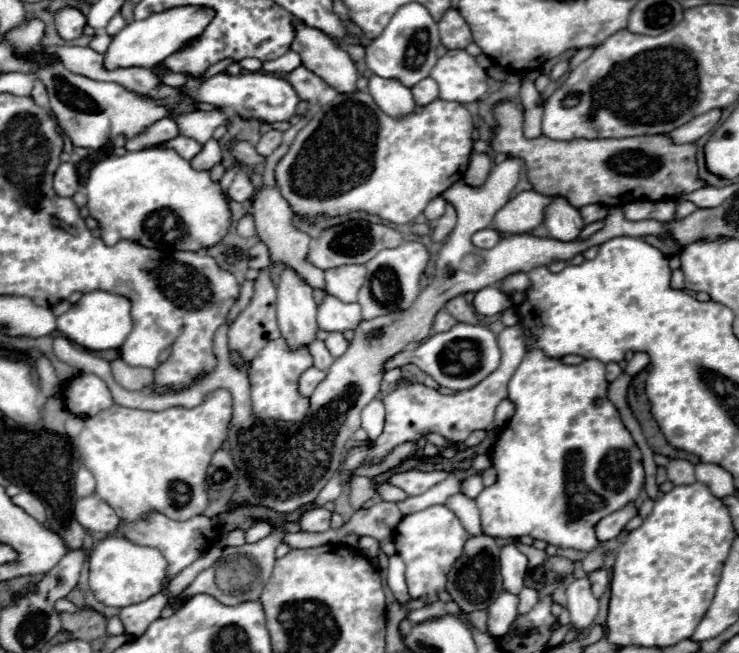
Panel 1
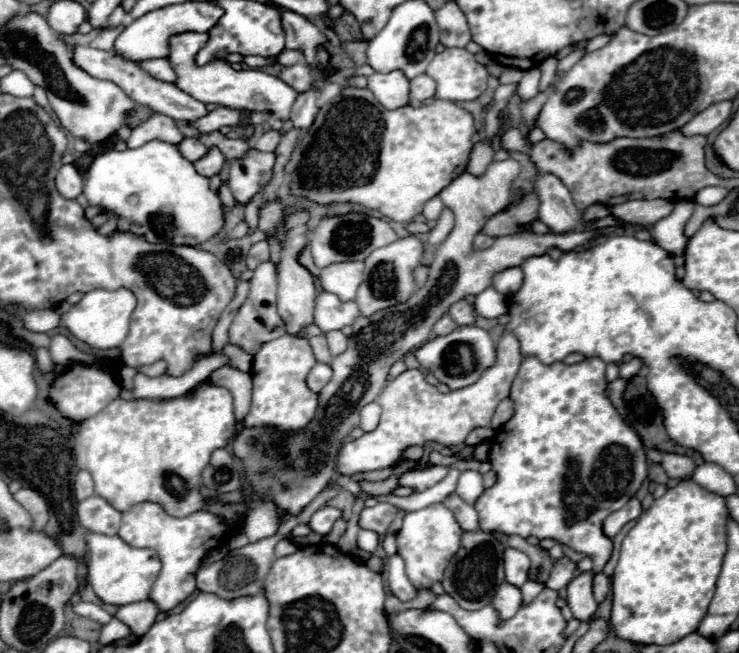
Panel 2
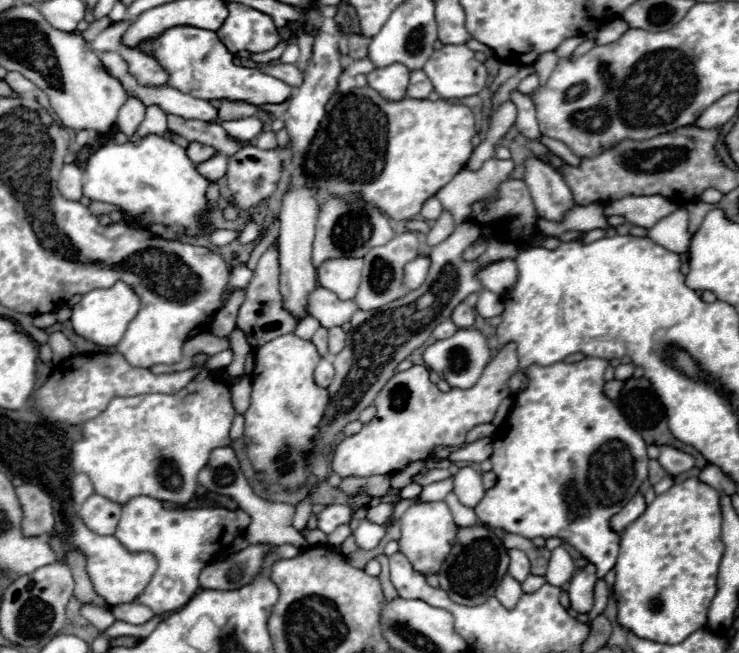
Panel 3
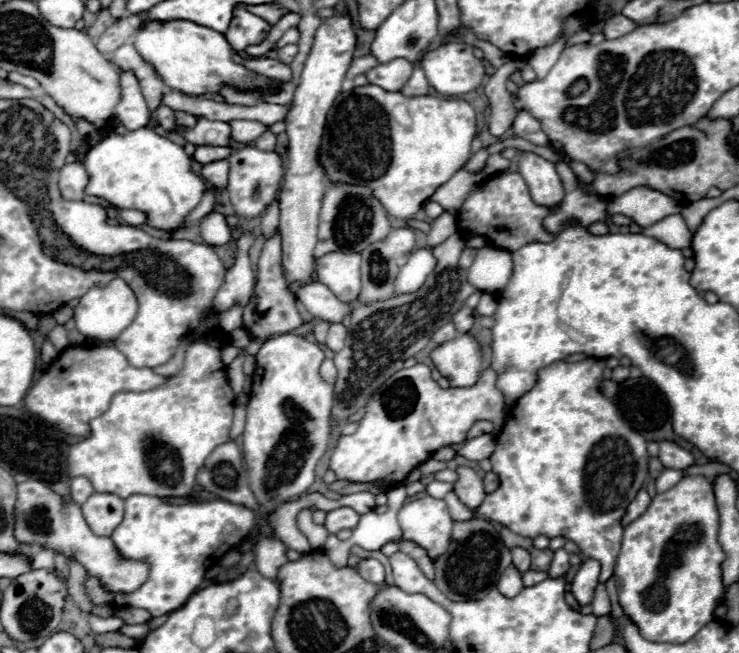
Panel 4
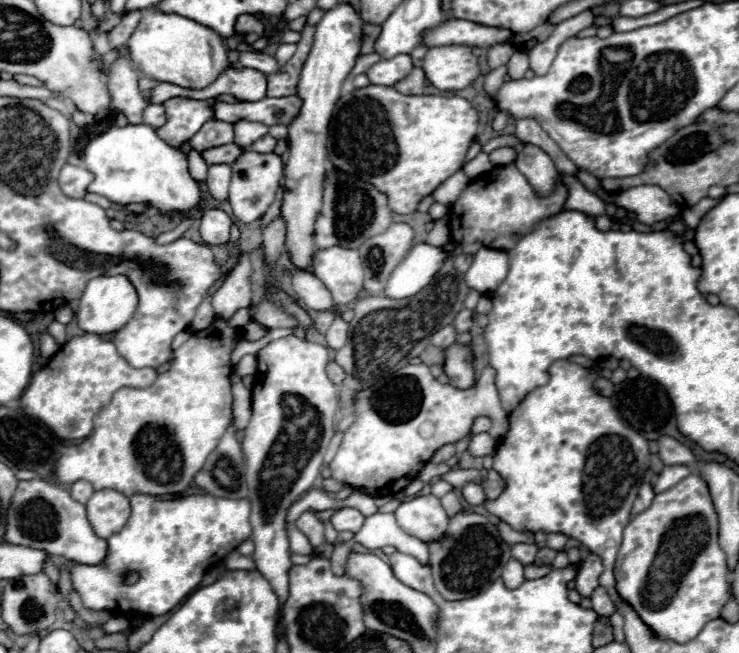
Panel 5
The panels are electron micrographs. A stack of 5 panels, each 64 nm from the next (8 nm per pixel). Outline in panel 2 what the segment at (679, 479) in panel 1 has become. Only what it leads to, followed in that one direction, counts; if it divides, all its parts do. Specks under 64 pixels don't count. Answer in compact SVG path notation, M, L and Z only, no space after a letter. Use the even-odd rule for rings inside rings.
M664 452L660 464L668 476L690 476L696 468L692 458L682 456L682 454L672 454L672 452Z

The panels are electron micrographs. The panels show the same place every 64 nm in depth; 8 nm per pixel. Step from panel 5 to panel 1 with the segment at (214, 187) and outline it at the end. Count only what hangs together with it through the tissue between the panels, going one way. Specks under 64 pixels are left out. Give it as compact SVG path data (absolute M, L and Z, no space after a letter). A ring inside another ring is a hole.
M208 140L202 148L202 152L190 162L194 170L212 170L216 164L222 162L222 150L216 140Z

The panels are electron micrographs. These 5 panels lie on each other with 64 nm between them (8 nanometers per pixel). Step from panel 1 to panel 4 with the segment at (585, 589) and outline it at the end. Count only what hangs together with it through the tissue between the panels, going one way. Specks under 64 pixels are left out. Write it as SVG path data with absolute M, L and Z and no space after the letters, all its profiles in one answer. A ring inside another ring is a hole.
M584 560L580 570L574 574L572 580L572 594L576 596L576 600L580 604L588 604L592 600L594 588L598 584L598 576L600 576L600 562L598 560Z

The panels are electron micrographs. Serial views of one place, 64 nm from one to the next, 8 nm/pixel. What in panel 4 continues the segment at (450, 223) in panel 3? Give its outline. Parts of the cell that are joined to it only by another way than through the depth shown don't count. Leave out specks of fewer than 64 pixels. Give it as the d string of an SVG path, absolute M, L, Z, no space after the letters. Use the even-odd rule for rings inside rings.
M444 212L432 222L432 230L428 232L428 246L434 248L436 244L442 244L448 236L456 232L456 220L450 212Z

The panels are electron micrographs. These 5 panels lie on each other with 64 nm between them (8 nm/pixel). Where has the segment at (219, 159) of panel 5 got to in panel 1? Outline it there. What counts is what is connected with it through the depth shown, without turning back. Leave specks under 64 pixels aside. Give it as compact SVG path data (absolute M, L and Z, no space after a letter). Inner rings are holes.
M176 136L174 140L164 142L164 144L170 146L170 148L174 148L184 160L192 160L200 152L200 148L202 148L200 142L196 142L192 138L186 138L186 136Z

